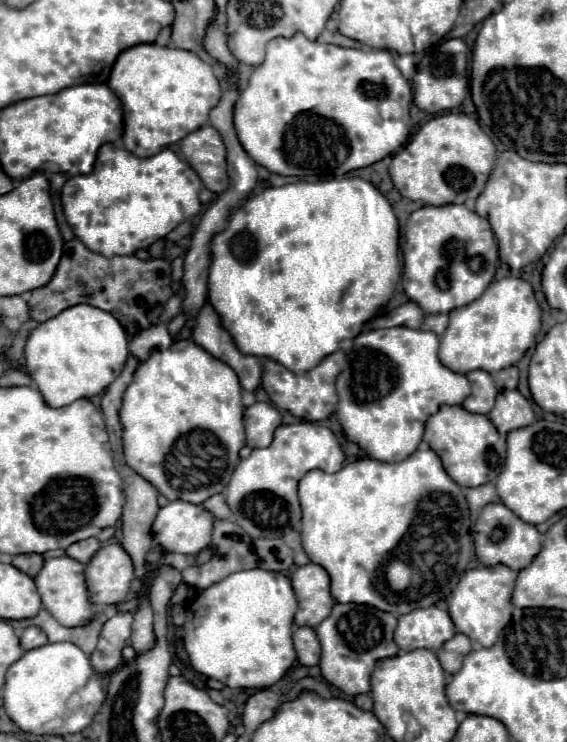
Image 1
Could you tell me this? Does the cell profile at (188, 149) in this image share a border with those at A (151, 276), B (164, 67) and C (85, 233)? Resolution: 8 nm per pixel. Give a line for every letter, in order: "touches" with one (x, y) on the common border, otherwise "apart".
A: apart
B: touches (192, 131)
C: touches (192, 168)

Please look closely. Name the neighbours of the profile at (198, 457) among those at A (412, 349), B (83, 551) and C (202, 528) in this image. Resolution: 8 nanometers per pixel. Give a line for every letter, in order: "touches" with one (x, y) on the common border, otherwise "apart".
A: apart
B: apart
C: touches (186, 501)

